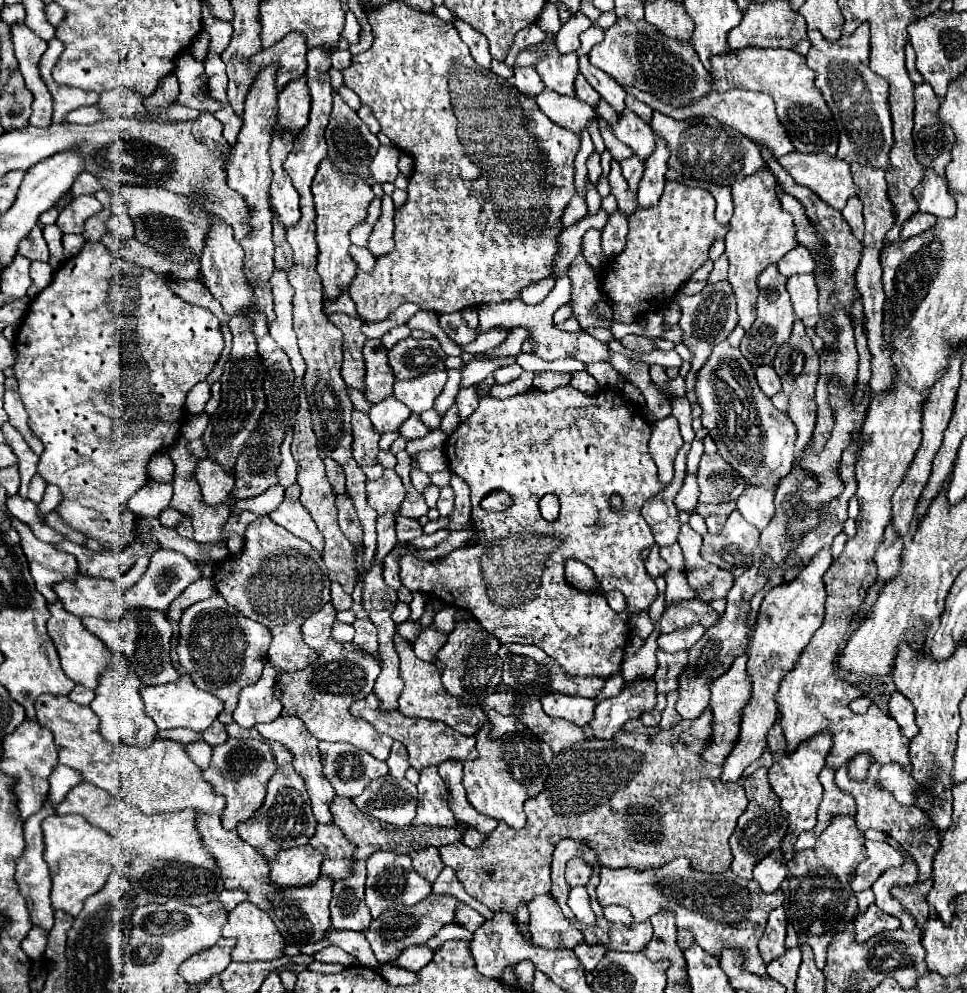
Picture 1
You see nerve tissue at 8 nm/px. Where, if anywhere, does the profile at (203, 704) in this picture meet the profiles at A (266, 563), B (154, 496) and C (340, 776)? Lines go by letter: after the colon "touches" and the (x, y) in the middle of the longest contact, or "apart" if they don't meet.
A: apart
B: apart
C: apart

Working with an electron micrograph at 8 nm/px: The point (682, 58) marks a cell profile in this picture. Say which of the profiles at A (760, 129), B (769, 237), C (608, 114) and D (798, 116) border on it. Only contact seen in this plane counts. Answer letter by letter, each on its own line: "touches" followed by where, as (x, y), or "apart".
A: touches (664, 101)
B: apart
C: apart
D: touches (708, 80)

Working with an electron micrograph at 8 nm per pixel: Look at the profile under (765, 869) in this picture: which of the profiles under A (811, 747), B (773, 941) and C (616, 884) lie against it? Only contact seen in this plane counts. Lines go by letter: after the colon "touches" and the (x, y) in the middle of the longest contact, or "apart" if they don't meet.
A: touches (782, 857)
B: apart
C: touches (762, 889)

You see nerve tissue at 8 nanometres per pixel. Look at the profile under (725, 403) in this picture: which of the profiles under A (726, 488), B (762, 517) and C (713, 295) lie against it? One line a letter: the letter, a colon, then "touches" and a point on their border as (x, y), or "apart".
A: touches (732, 467)
B: touches (760, 486)
C: touches (703, 365)

